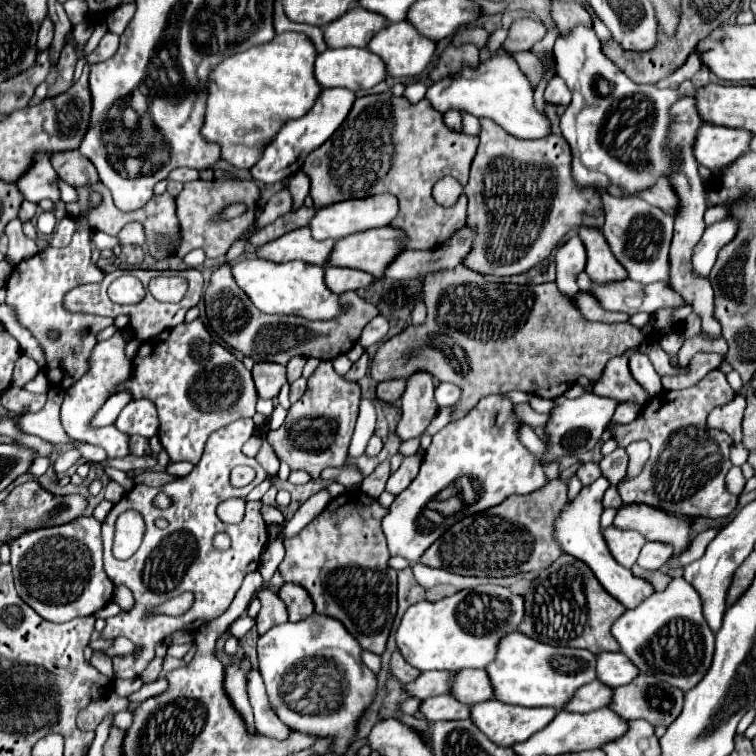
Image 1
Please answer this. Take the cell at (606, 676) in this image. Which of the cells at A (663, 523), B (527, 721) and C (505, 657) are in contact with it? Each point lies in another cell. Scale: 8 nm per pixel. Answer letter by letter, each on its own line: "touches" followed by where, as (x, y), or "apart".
A: apart
B: apart
C: touches (594, 667)

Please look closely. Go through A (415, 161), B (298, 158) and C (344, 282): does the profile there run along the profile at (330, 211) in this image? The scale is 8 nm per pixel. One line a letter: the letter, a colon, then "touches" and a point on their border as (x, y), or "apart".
A: touches (367, 196)
B: apart
C: apart

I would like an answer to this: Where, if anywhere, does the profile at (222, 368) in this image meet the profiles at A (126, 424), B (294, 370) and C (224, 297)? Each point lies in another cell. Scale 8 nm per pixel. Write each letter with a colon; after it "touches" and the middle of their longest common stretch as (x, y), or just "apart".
A: touches (156, 410)
B: apart
C: touches (230, 349)

